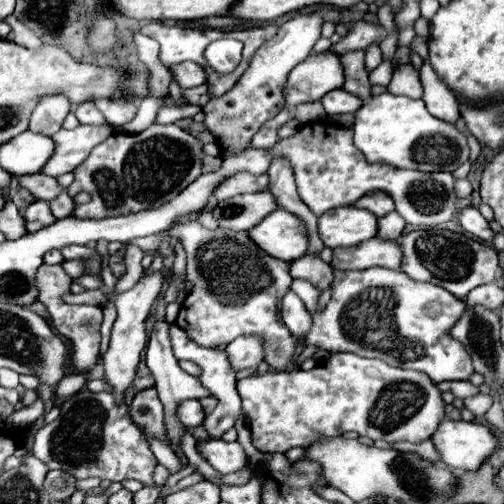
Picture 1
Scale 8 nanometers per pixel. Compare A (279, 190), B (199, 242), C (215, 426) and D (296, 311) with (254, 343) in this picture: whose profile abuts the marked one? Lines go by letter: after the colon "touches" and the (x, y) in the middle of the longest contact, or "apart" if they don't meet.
A: apart
B: touches (250, 334)
C: touches (229, 360)
D: apart

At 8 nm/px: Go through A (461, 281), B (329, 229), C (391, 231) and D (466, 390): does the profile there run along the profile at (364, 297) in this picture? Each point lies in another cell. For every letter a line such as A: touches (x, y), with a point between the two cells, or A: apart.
A: touches (431, 283)
B: apart
C: apart
D: touches (452, 380)

